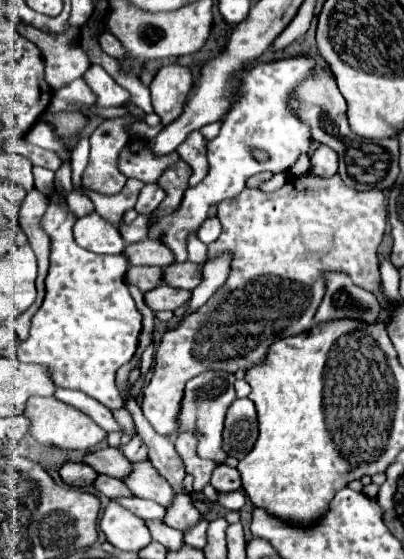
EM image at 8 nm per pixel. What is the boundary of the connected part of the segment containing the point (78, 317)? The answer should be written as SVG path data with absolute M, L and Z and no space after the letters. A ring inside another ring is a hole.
M50 202L46 216L42 218L42 228L52 238L52 254L50 254L50 272L46 276L46 298L40 310L32 318L30 336L16 348L16 356L20 362L30 364L46 364L52 372L52 380L56 386L64 386L70 390L80 390L110 410L118 410L124 406L124 400L114 384L116 372L120 366L130 362L138 348L138 336L142 330L142 314L138 312L128 286L124 284L124 274L128 262L122 254L108 256L108 254L94 254L80 248L72 236L72 226L76 216L62 208L56 202Z

